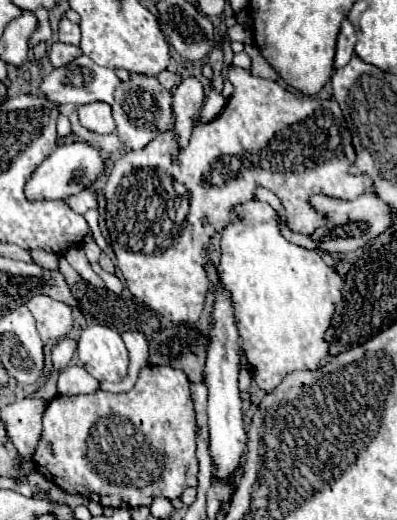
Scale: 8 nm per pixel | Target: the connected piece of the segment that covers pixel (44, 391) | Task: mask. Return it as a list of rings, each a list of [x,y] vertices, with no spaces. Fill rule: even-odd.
[[[50,372],[48,374],[48,380],[40,386],[38,392],[34,392],[32,396],[38,396],[38,398],[54,398],[58,392],[56,392],[56,372]]]

